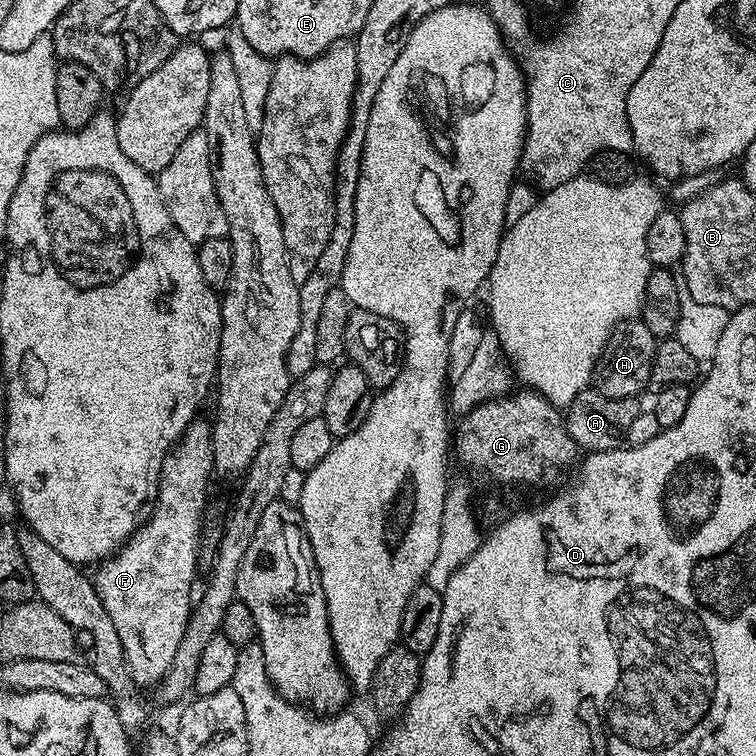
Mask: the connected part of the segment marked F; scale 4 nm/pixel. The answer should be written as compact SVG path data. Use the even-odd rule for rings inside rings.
M197 418L184 432L180 443L164 459L164 466L160 469L160 488L146 519L120 547L119 552L95 569L94 583L102 598L102 606L106 606L118 630L118 638L122 638L122 650L126 650L126 662L130 662L136 685L156 686L163 681L164 675L170 670L170 662L174 662L178 642L182 642L182 634L186 634L194 603L192 583L196 580L196 551L200 548L200 515L204 512L204 495L208 492L208 479L211 476L214 476L212 425L207 419Z

